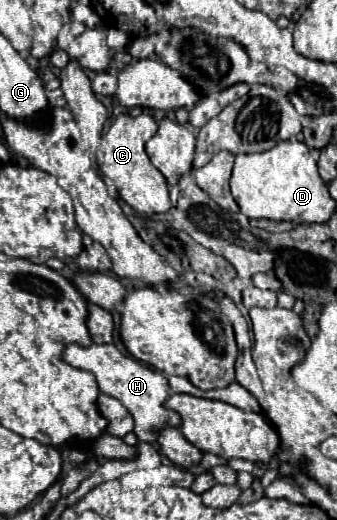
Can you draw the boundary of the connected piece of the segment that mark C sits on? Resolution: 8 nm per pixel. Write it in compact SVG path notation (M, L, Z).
M119 114L117 118L111 120L109 128L101 136L101 144L95 152L95 162L103 170L103 176L113 182L117 188L119 196L139 214L157 214L157 212L167 212L169 210L169 194L167 194L167 184L163 176L151 166L147 154L145 154L145 140L151 138L157 132L157 122L141 114L137 118L129 114Z

